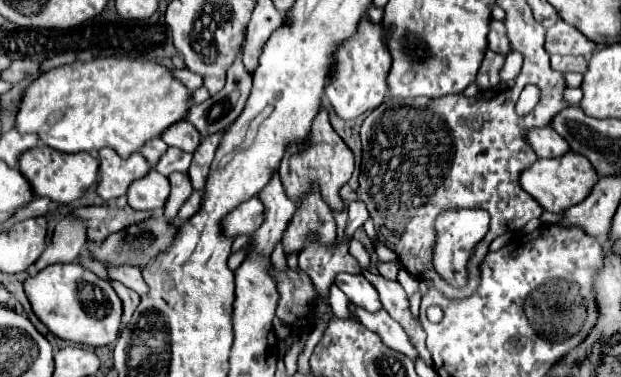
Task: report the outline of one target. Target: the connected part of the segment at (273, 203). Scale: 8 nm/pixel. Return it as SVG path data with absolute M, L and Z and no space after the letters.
M277 171L271 175L269 183L257 193L257 197L265 205L265 223L253 235L257 239L257 251L273 251L275 243L281 241L285 223L289 223L289 215L293 215L295 203L287 197Z

